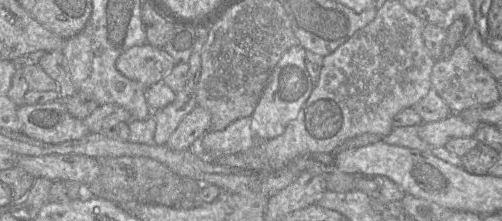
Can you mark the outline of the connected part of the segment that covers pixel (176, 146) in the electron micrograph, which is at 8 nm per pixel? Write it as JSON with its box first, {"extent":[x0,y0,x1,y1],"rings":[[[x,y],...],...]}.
{"extent":[166,106,211,151],"rings":[[[196,106],[183,118],[166,146],[174,151],[191,149],[194,143],[209,131],[211,114],[204,108]]]}

